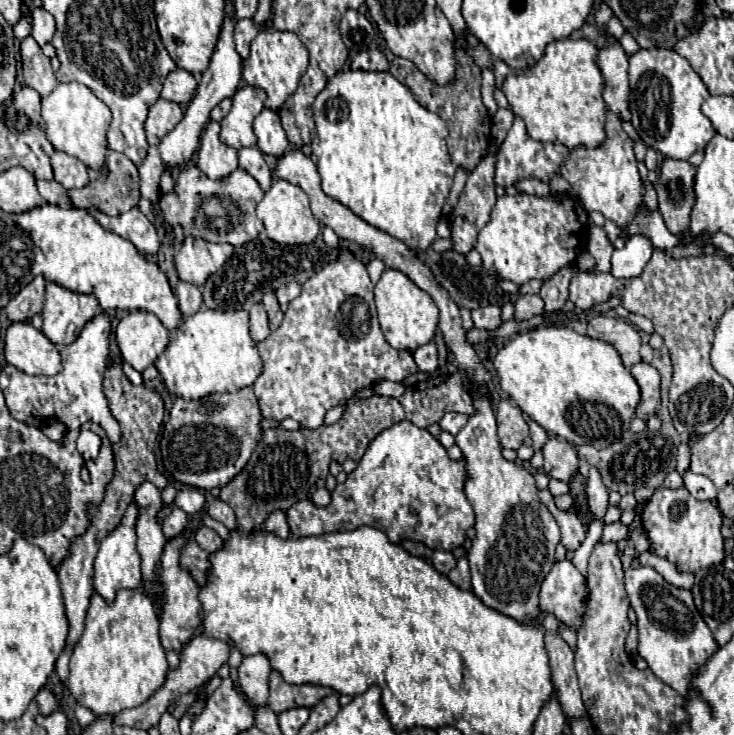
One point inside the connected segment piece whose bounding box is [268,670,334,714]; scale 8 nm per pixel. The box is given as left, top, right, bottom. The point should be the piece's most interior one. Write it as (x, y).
(283, 696)

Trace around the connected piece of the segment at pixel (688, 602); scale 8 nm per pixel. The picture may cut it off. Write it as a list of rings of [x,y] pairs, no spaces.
[[[636,566],[624,572],[626,594],[638,616],[638,654],[648,662],[648,668],[680,696],[688,692],[688,676],[718,648],[710,628],[704,624],[694,606],[692,592],[664,580],[652,566]]]

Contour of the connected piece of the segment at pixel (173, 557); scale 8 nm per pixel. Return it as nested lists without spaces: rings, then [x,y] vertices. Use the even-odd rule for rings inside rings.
[[[184,530],[180,536],[168,540],[168,544],[164,546],[162,552],[162,576],[160,576],[160,584],[164,588],[164,596],[162,596],[162,614],[160,614],[160,642],[164,646],[164,650],[176,650],[180,652],[184,648],[184,644],[198,632],[202,620],[204,620],[204,610],[200,604],[200,586],[196,584],[196,580],[192,580],[190,572],[184,572],[184,568],[180,566],[180,548],[184,548],[184,544],[188,544],[188,540],[194,540],[196,530]]]

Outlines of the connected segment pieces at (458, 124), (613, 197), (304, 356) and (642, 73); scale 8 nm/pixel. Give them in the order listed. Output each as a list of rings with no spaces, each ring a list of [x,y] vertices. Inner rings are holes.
[[[456,50],[454,54],[456,58],[456,76],[452,82],[448,82],[446,86],[440,86],[432,80],[428,80],[418,68],[414,68],[412,64],[400,64],[400,58],[394,58],[390,64],[390,74],[400,80],[404,86],[408,86],[412,90],[412,94],[416,96],[416,100],[428,108],[430,112],[440,114],[440,118],[448,124],[448,150],[450,156],[454,158],[454,162],[462,168],[466,168],[468,172],[482,160],[482,156],[486,154],[488,148],[488,140],[490,140],[490,118],[488,112],[482,104],[480,98],[480,82],[482,82],[482,72],[480,68],[472,62],[468,64],[468,56],[464,50]]]
[[[606,110],[604,130],[606,130],[606,140],[598,148],[578,146],[570,150],[570,156],[562,164],[560,174],[570,182],[574,196],[580,200],[586,212],[598,210],[606,218],[614,220],[618,226],[624,226],[636,214],[636,208],[642,202],[644,184],[636,168],[632,138],[622,130],[620,120],[616,120],[616,116],[612,116],[612,112],[608,110]]]
[[[346,248],[332,264],[302,284],[302,294],[288,304],[282,324],[258,344],[264,372],[254,384],[254,394],[264,418],[278,422],[292,418],[304,428],[318,428],[324,414],[358,388],[372,388],[380,380],[402,382],[418,370],[408,350],[396,350],[386,342],[378,326],[372,290],[366,266]],[[306,288],[312,290],[310,296]],[[356,296],[358,316],[338,316],[342,304]]]
[[[638,50],[634,56],[630,56],[630,112],[632,112],[632,124],[642,138],[642,142],[660,154],[676,160],[688,160],[694,152],[702,152],[704,146],[710,142],[710,138],[716,134],[710,120],[700,112],[700,104],[710,96],[706,86],[702,84],[700,76],[692,70],[688,60],[684,60],[674,50]]]

